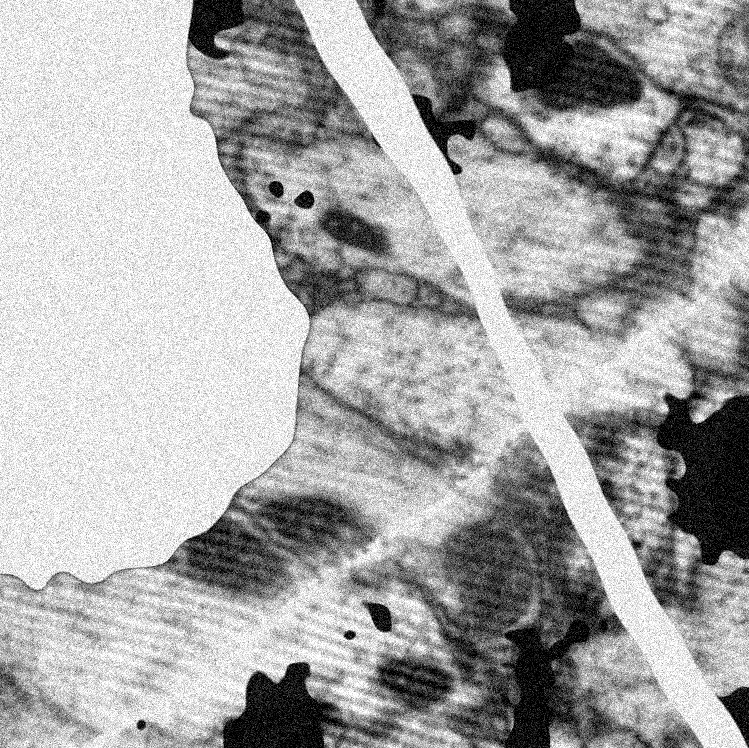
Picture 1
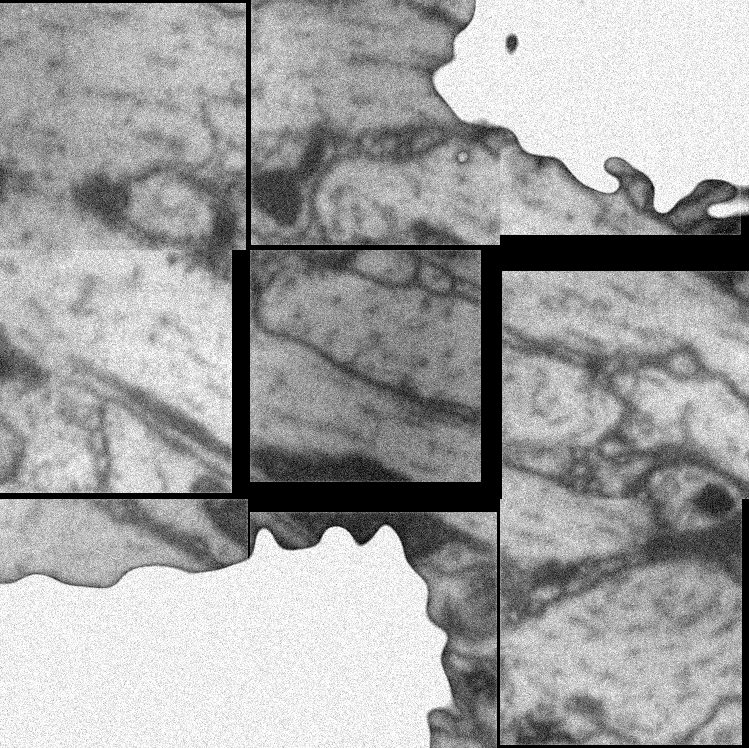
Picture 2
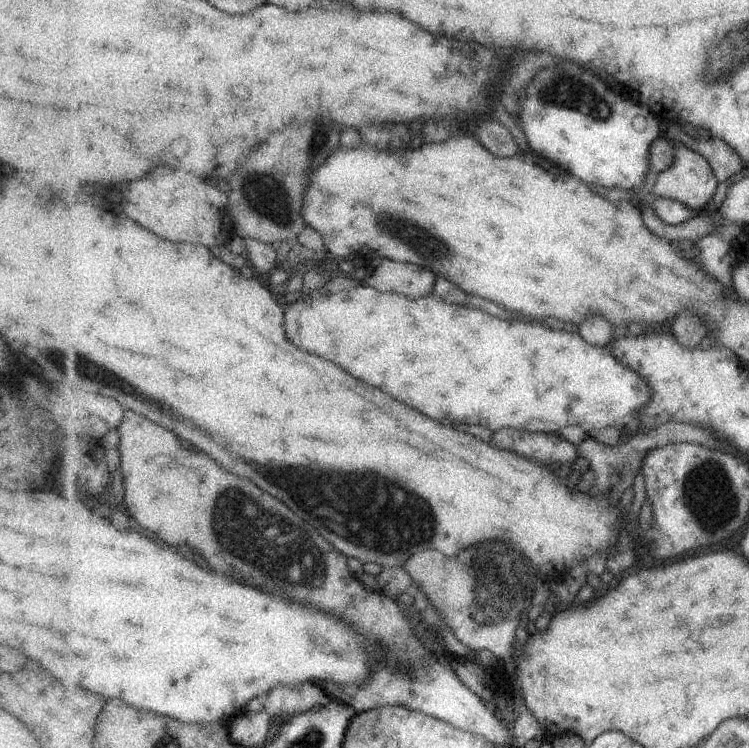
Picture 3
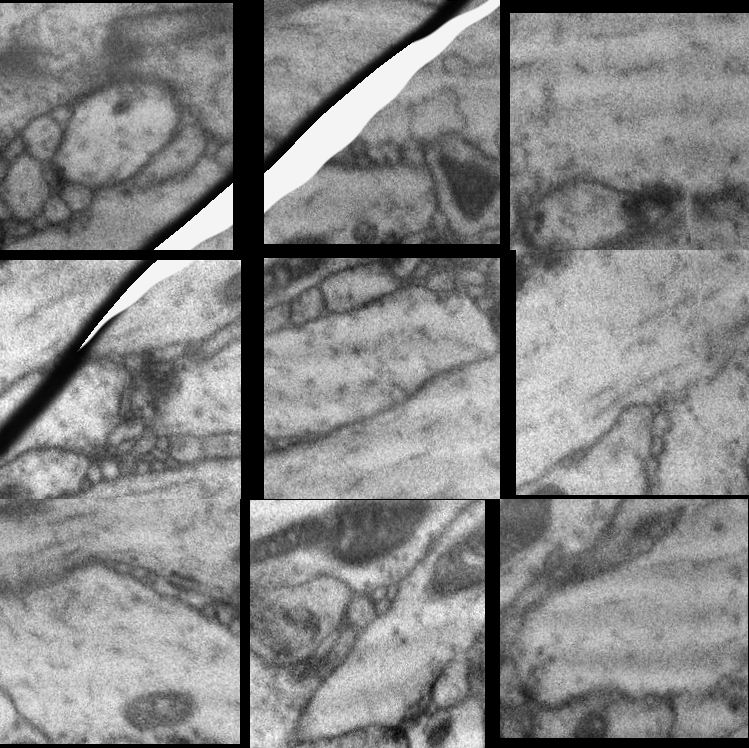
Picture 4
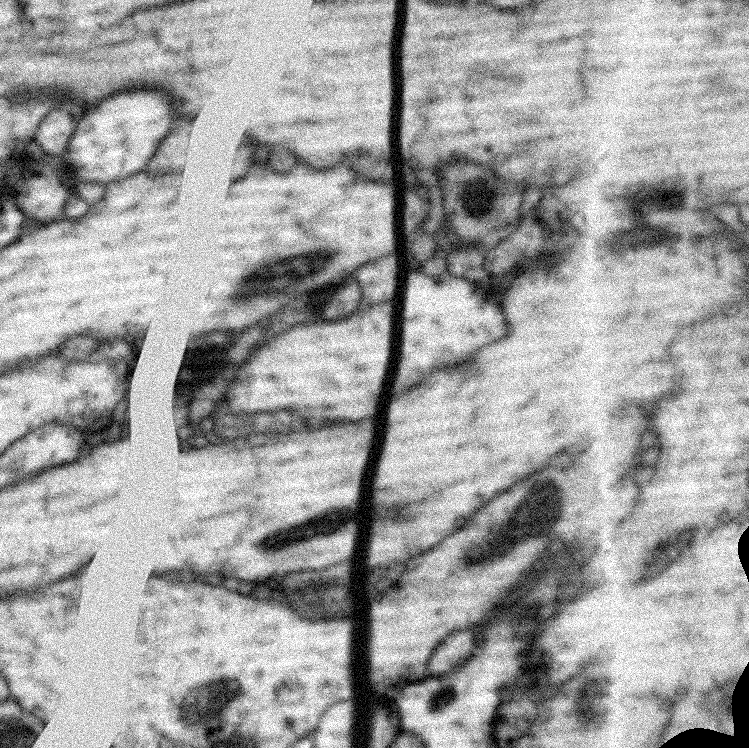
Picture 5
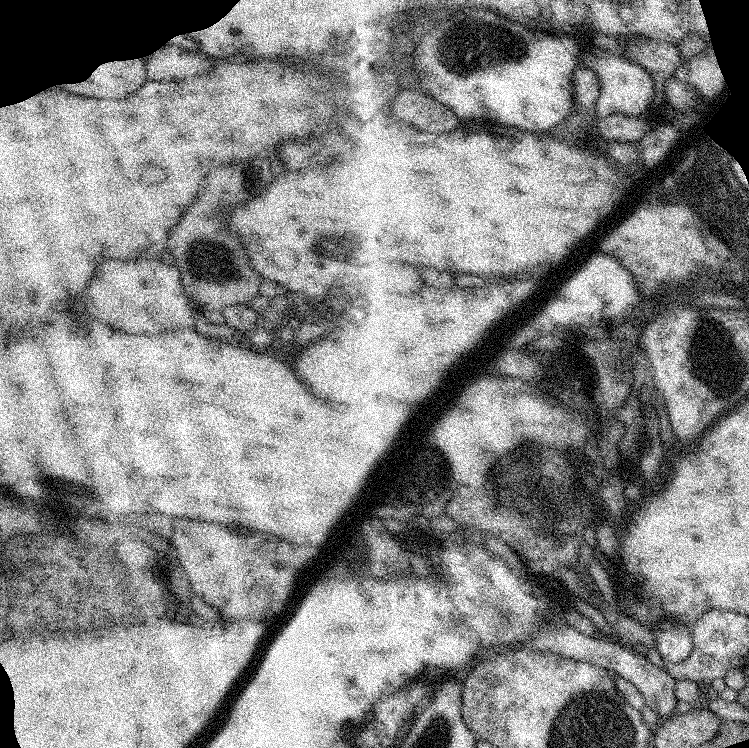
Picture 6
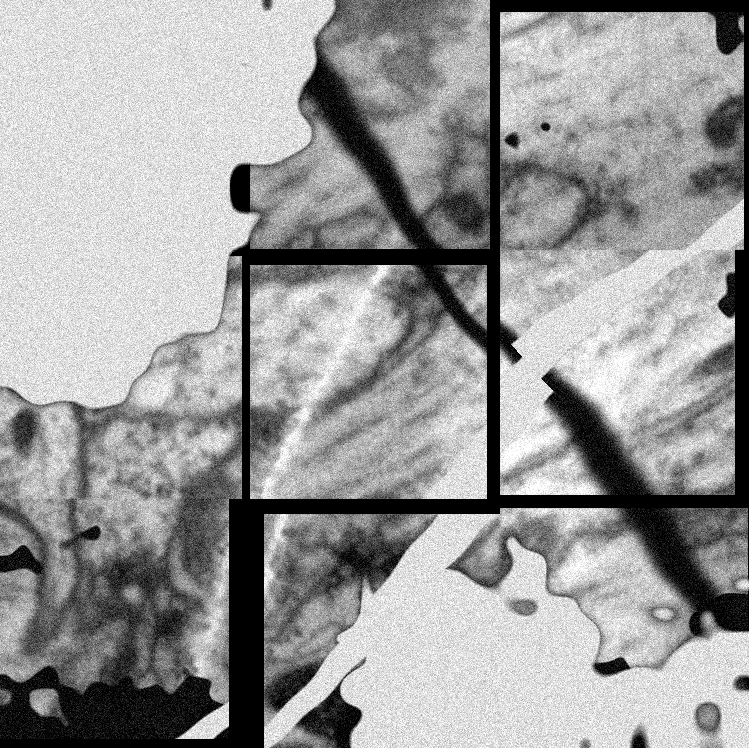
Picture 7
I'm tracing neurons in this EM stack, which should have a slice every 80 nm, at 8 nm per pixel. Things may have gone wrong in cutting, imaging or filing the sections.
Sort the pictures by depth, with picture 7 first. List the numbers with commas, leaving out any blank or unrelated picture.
7, 1, 6, 3, 2, 4, 5

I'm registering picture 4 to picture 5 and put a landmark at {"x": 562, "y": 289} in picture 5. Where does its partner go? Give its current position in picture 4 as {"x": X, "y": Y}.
{"x": 568, "y": 295}

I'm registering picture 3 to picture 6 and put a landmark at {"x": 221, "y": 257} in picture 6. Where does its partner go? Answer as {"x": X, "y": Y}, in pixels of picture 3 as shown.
{"x": 267, "y": 194}

